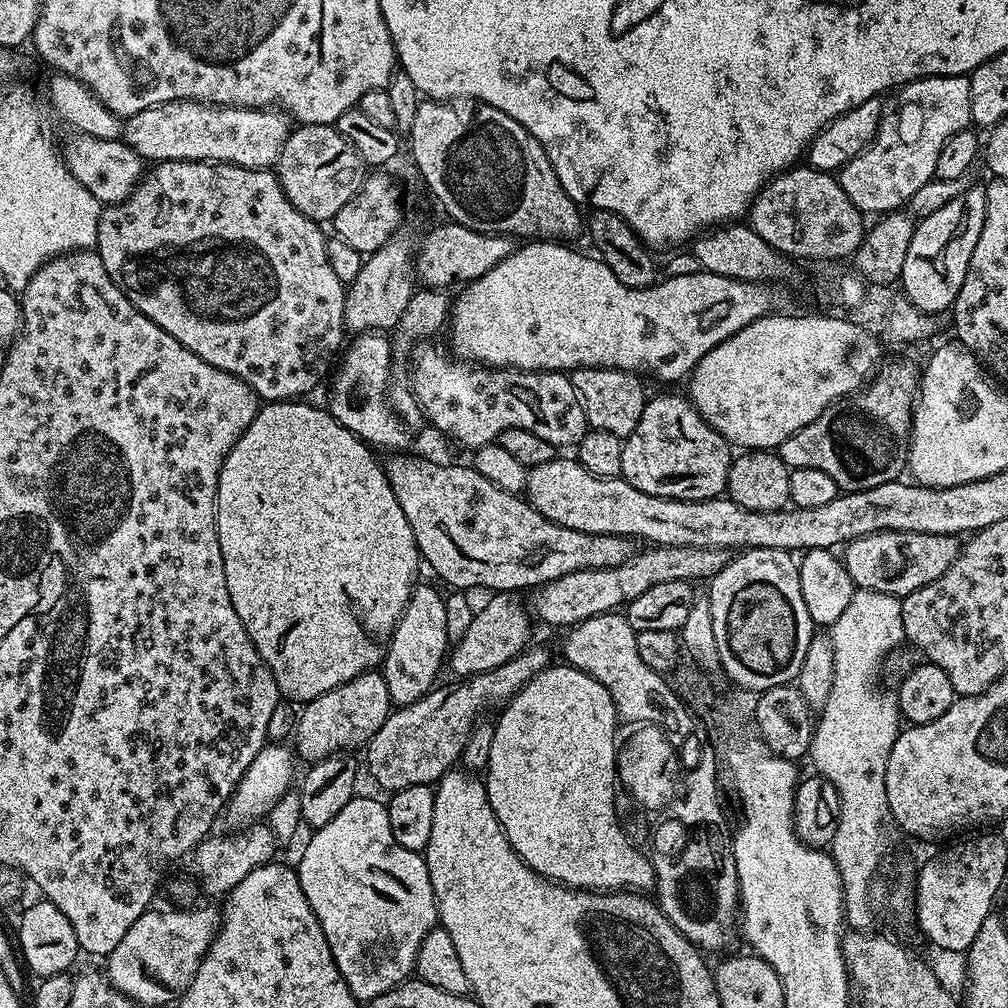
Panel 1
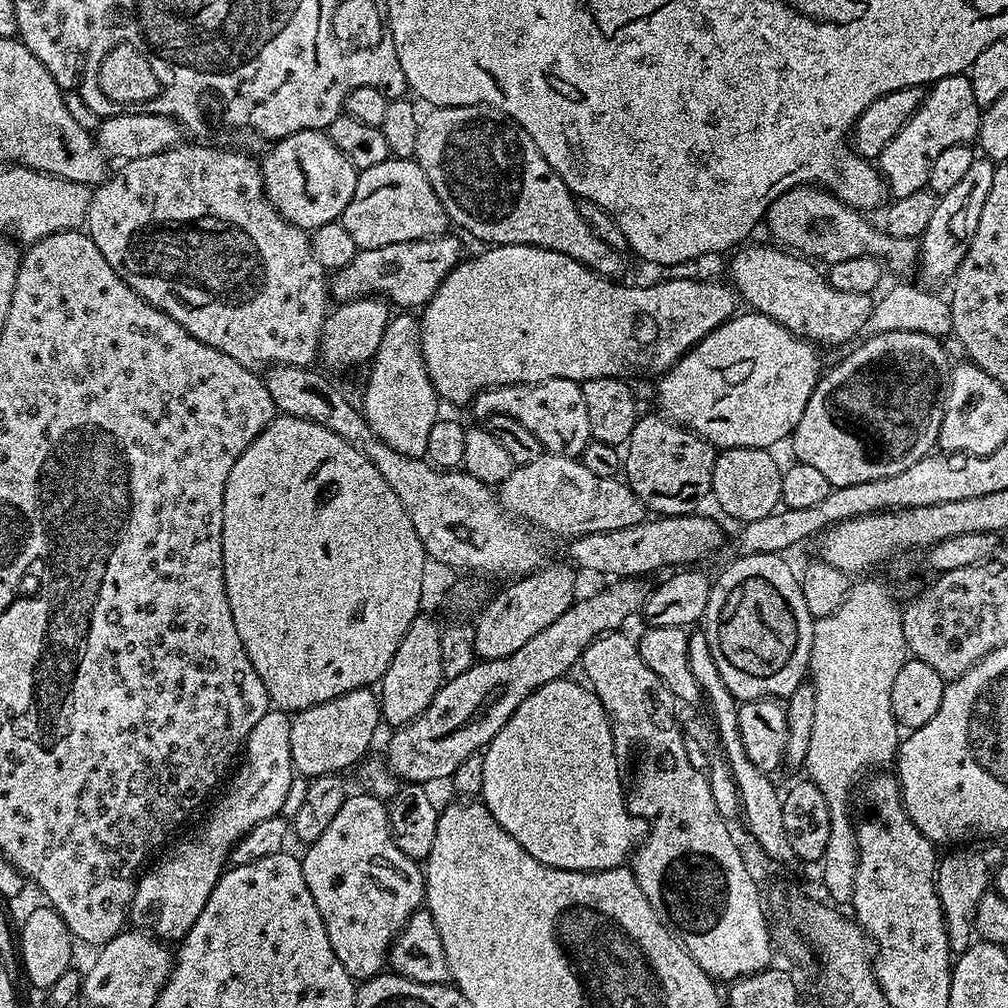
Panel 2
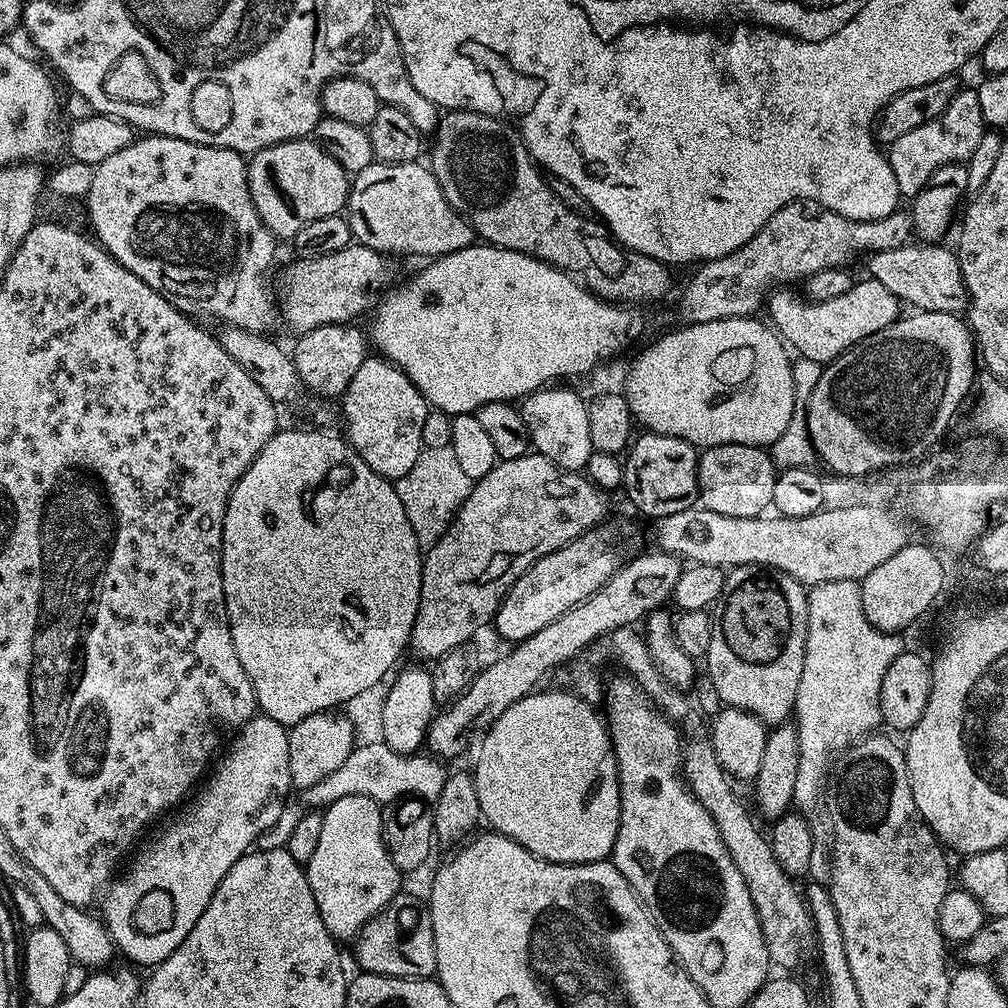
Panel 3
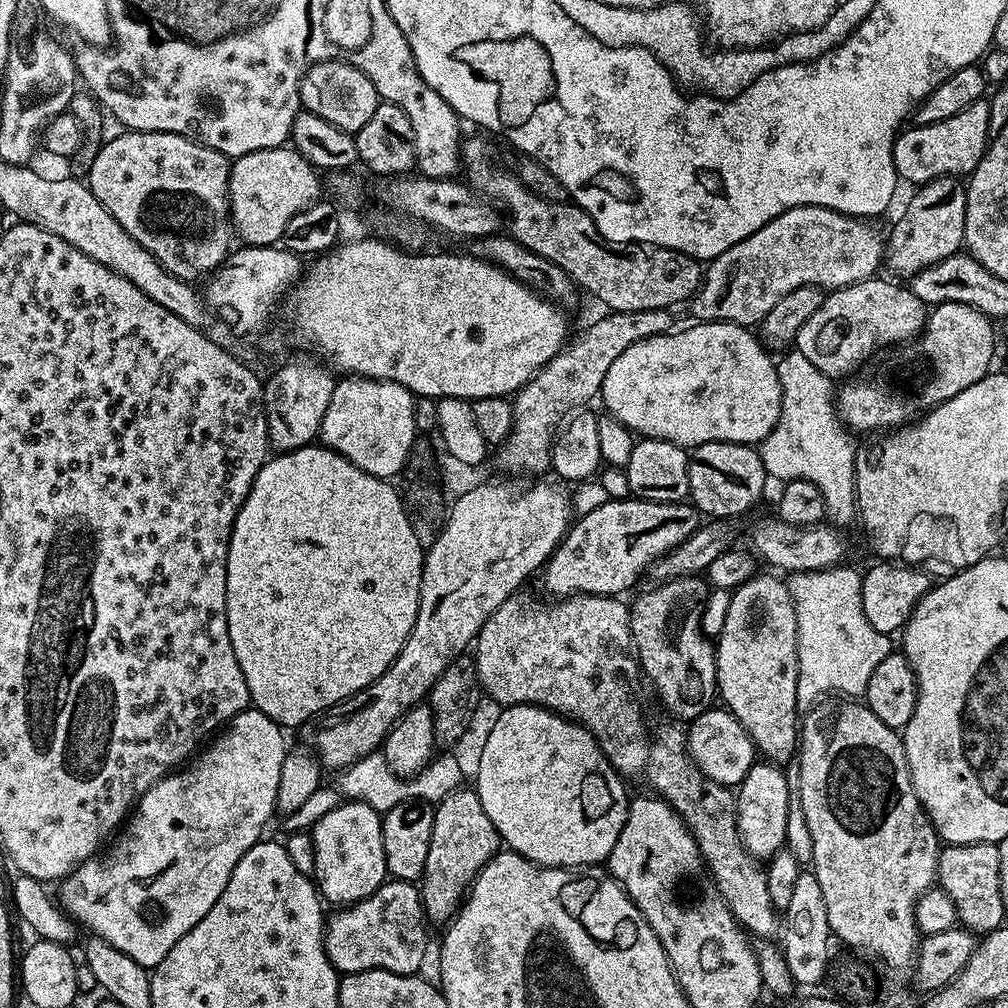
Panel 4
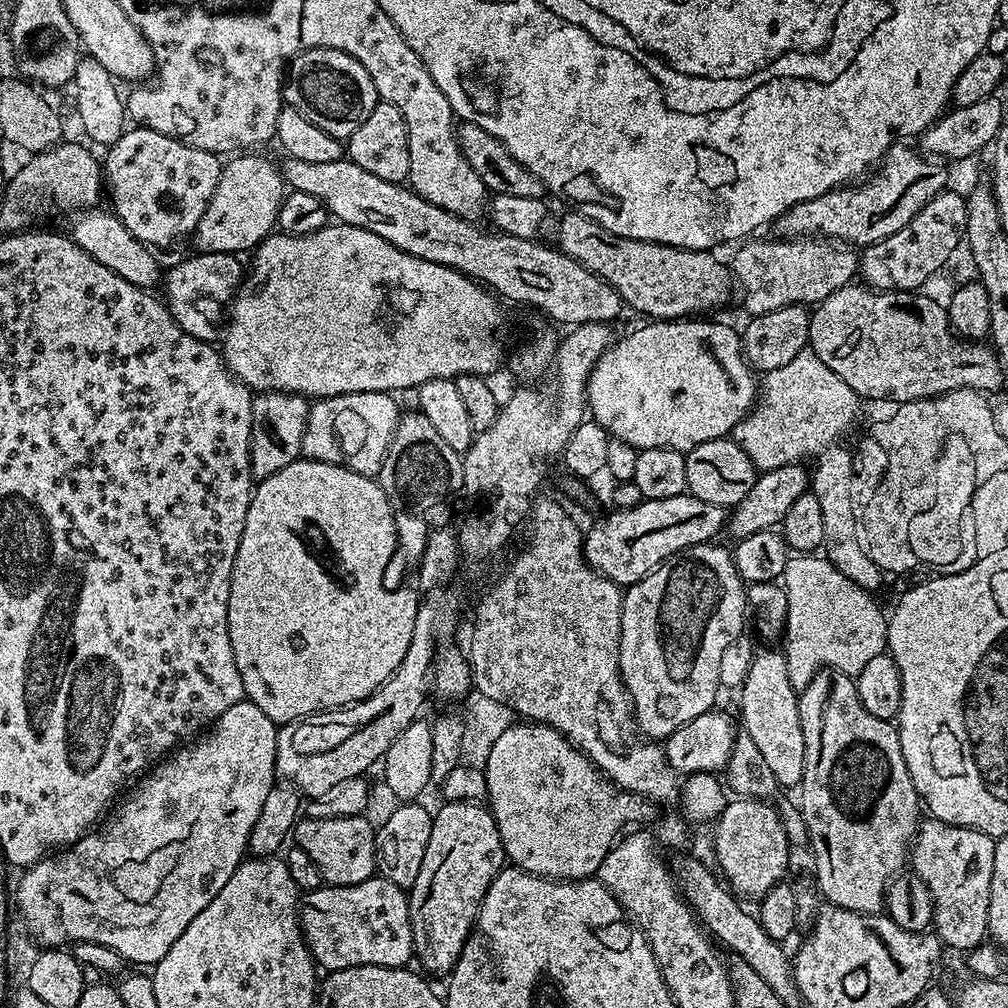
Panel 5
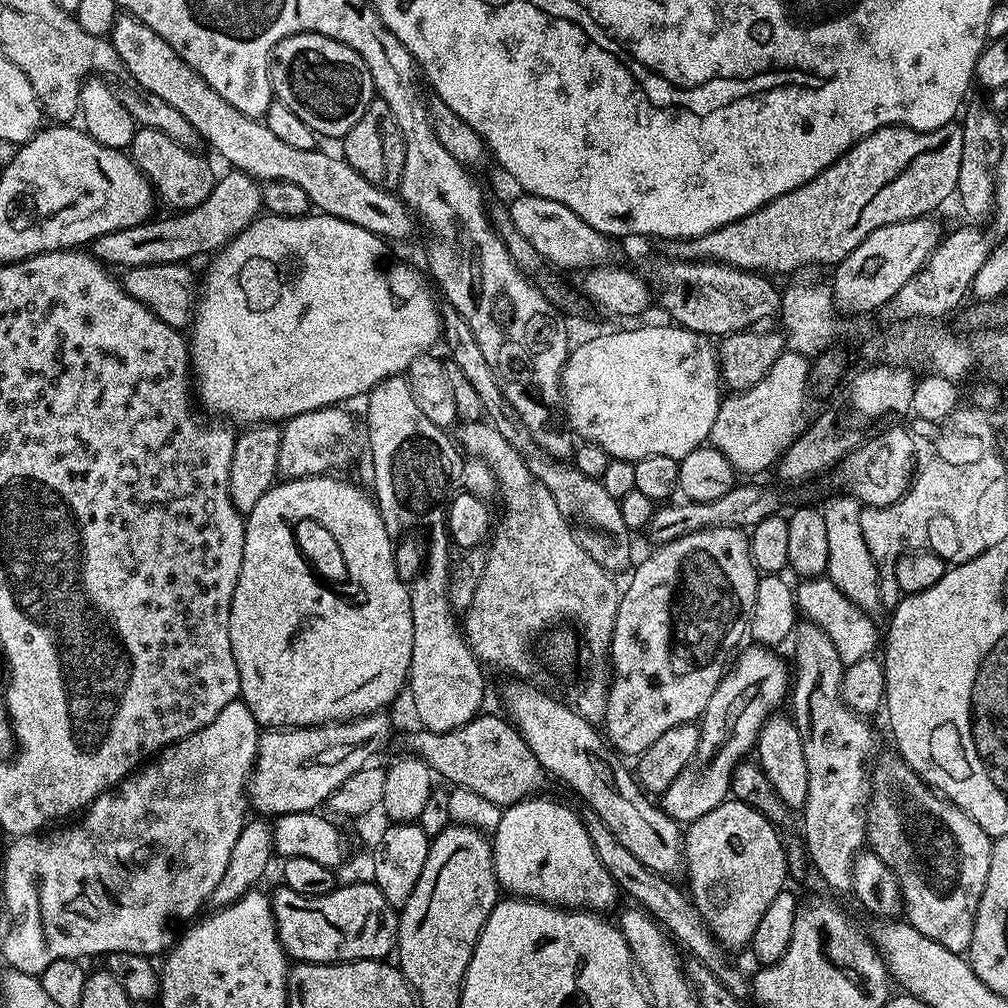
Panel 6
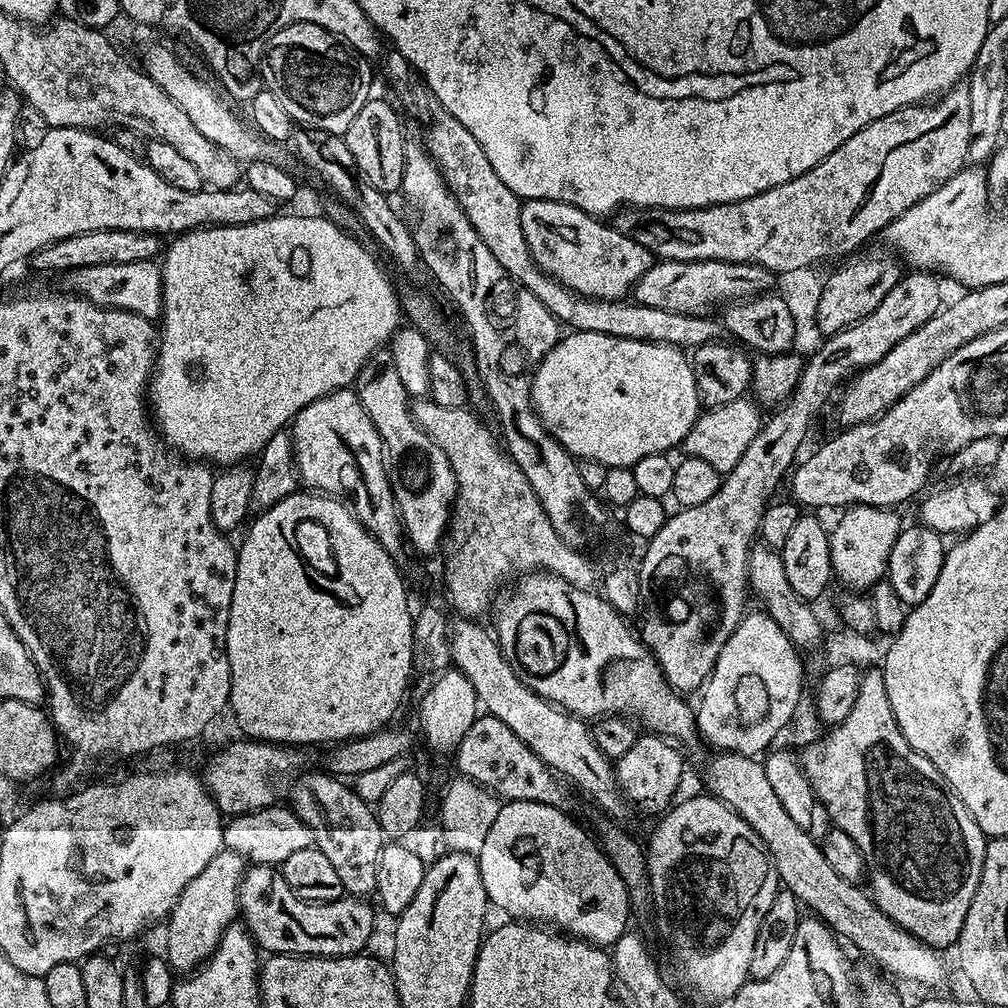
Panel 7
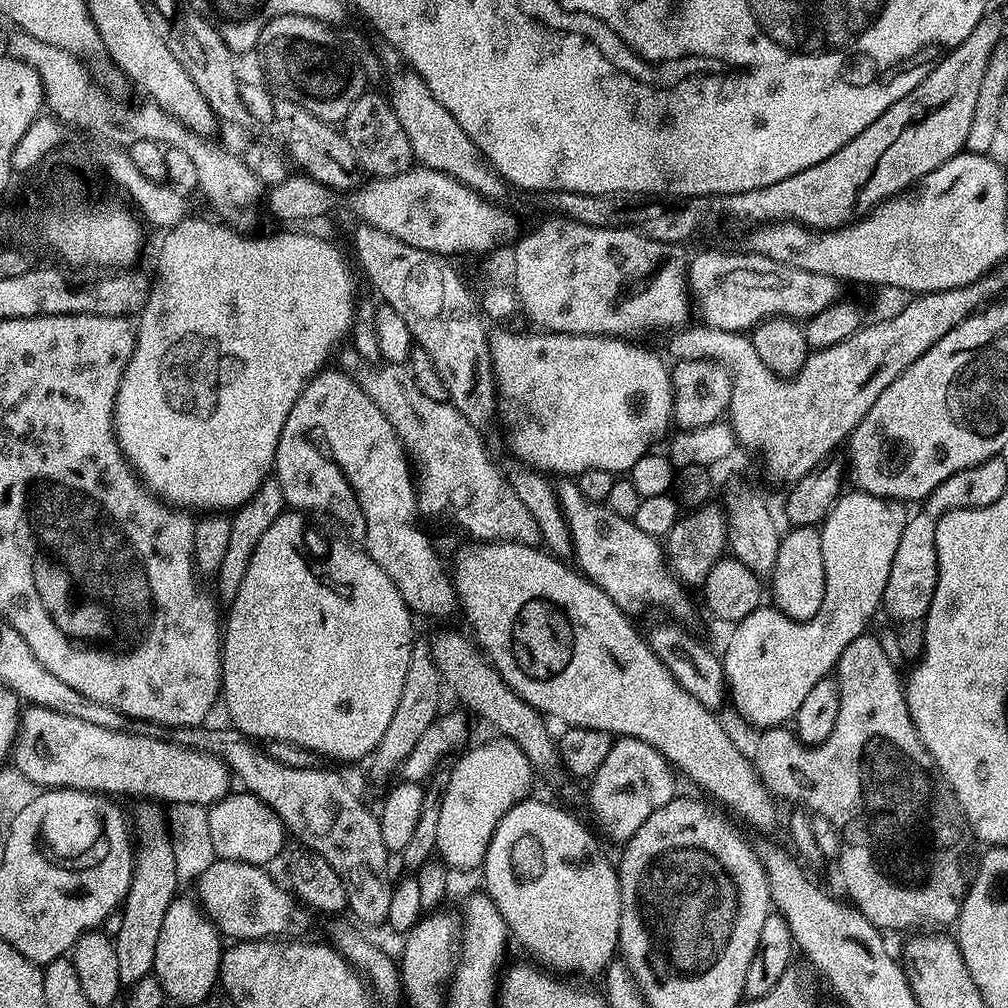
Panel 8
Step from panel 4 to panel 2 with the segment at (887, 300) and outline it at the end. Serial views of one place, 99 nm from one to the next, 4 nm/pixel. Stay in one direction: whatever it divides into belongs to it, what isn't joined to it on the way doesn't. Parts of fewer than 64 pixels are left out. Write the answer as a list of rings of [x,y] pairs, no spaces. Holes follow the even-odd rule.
[[[751,244],[737,247],[731,253],[731,283],[739,299],[748,303],[749,309],[761,312],[795,336],[820,346],[844,344],[852,339],[855,341],[863,333],[874,305],[871,295],[846,294],[846,290],[834,290],[834,286],[828,284],[825,273],[811,259],[791,250],[780,246],[767,248],[764,244]]]

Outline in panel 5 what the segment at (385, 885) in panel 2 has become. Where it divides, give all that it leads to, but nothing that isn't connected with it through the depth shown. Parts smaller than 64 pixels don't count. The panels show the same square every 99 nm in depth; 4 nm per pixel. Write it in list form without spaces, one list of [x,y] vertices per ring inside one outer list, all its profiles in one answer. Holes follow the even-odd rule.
[[[364,816],[350,818],[301,818],[294,829],[295,847],[310,854],[325,885],[354,886],[366,882],[376,872],[376,828]]]

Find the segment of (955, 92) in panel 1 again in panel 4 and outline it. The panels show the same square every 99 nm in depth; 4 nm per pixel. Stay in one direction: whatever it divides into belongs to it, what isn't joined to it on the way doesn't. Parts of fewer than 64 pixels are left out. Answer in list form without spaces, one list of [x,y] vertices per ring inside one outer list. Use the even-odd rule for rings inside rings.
[[[987,99],[966,106],[954,118],[946,118],[943,122],[933,124],[916,124],[901,131],[894,142],[892,161],[896,167],[897,177],[911,186],[929,184],[943,176],[967,178],[982,162],[990,143],[989,119],[990,110]]]

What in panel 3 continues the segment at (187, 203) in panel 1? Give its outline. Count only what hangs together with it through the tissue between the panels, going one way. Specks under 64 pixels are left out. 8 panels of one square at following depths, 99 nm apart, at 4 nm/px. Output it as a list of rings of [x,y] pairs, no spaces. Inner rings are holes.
[[[144,134],[133,139],[130,146],[118,150],[116,154],[110,154],[110,158],[95,165],[91,169],[91,174],[92,181],[86,203],[88,203],[88,216],[92,219],[92,228],[96,231],[95,239],[100,247],[108,251],[120,265],[126,270],[130,270],[130,274],[138,274],[138,278],[142,278],[142,282],[146,282],[146,286],[171,298],[176,307],[185,314],[195,314],[197,317],[213,316],[214,319],[221,320],[221,325],[241,327],[242,330],[261,334],[269,331],[267,328],[271,326],[275,314],[277,317],[278,304],[277,301],[275,304],[274,301],[268,300],[268,292],[264,289],[264,275],[267,274],[268,267],[276,260],[278,240],[265,224],[260,223],[260,215],[250,198],[248,189],[248,160],[241,153],[229,148],[195,144],[182,138]]]

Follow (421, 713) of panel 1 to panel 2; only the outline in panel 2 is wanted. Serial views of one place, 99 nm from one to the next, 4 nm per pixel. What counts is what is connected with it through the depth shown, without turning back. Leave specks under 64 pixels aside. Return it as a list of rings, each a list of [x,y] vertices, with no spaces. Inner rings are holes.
[[[616,578],[611,581],[609,588],[604,588],[601,592],[596,592],[593,596],[588,596],[585,600],[577,599],[568,609],[546,630],[538,630],[526,646],[519,650],[514,650],[514,654],[506,654],[506,658],[494,658],[493,660],[480,660],[474,663],[472,668],[466,670],[464,674],[459,674],[453,680],[445,679],[440,685],[440,689],[434,694],[430,706],[418,714],[408,724],[403,724],[401,728],[395,729],[388,740],[388,756],[386,763],[393,776],[409,784],[431,785],[431,780],[447,781],[462,766],[466,758],[477,755],[481,750],[487,748],[489,742],[506,726],[510,714],[534,694],[546,682],[554,682],[567,677],[572,667],[577,667],[578,661],[583,657],[586,646],[608,632],[615,632],[625,627],[624,623],[632,615],[639,613],[643,609],[644,603],[650,591],[649,585],[644,585],[645,581],[640,578]]]

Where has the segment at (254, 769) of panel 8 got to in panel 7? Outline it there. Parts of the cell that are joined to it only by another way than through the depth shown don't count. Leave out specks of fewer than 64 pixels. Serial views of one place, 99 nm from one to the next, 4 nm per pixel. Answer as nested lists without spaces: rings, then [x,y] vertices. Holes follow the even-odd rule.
[[[312,772],[309,776],[304,776],[301,780],[291,781],[292,789],[288,792],[287,803],[290,805],[296,817],[302,821],[310,830],[313,838],[313,845],[325,854],[337,871],[338,878],[341,879],[343,888],[347,895],[357,898],[366,898],[376,892],[378,862],[380,861],[381,850],[386,843],[386,837],[381,830],[380,823],[377,822],[376,813],[373,807],[358,795],[353,787],[348,787],[345,781],[334,777],[326,772]]]

